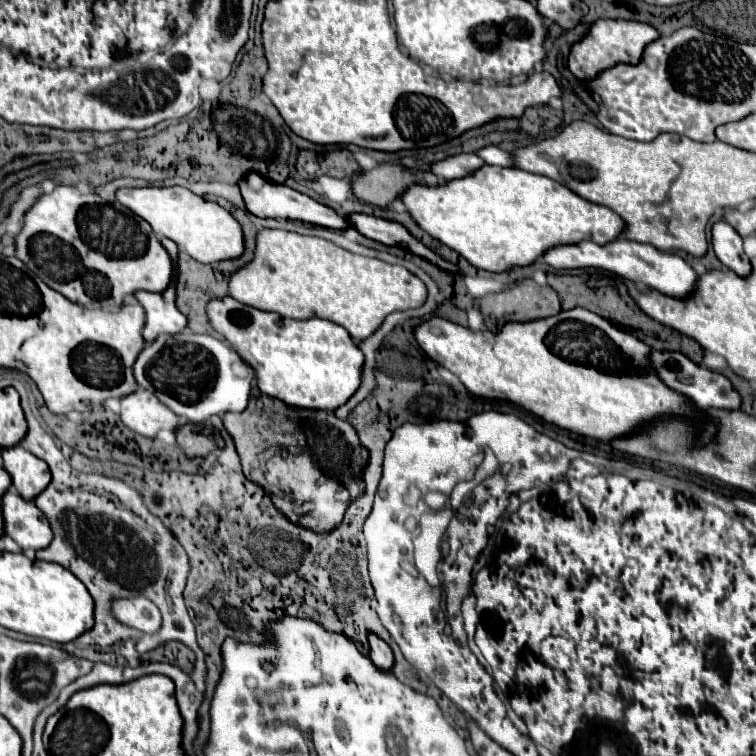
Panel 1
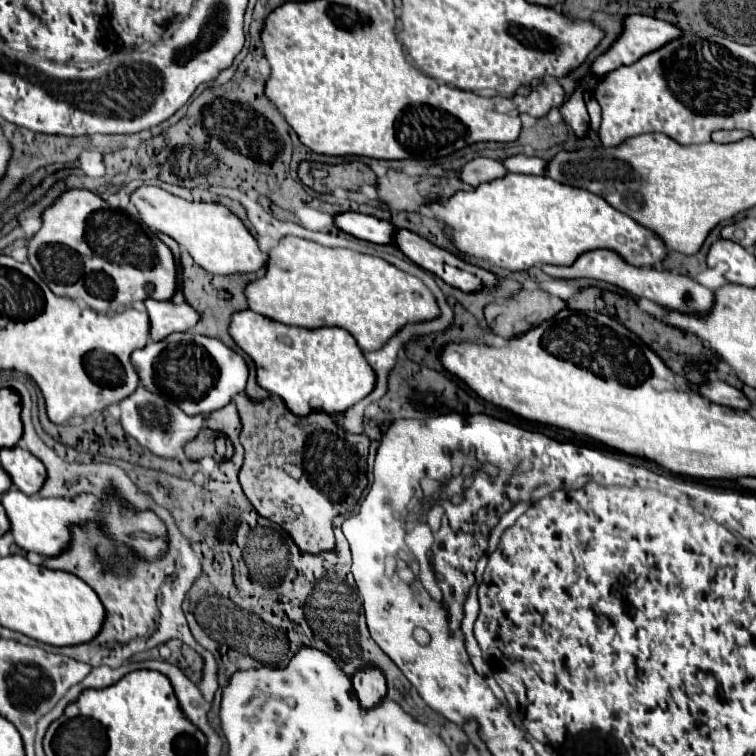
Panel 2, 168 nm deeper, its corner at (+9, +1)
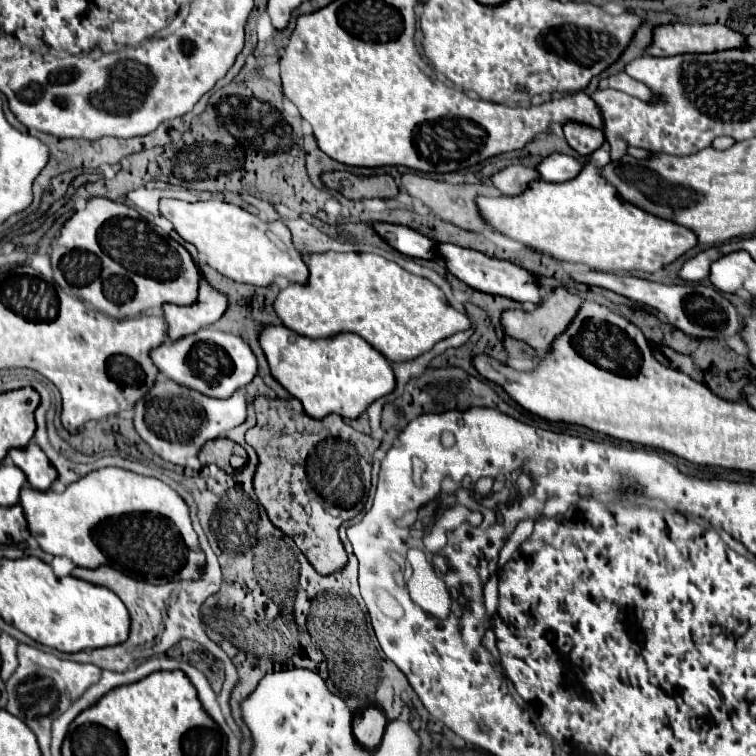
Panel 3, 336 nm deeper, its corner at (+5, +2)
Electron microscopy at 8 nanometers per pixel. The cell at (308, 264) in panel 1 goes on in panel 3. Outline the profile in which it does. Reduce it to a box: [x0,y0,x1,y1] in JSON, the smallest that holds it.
[275,253,473,361]

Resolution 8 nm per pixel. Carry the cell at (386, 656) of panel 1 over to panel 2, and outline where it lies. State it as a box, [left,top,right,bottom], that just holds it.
[353,666,387,708]

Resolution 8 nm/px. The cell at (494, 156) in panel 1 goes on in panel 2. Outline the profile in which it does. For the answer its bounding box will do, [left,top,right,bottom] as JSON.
[501,156,545,174]

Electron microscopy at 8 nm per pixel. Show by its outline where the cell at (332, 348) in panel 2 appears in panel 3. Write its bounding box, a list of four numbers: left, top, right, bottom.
[261,327,395,419]

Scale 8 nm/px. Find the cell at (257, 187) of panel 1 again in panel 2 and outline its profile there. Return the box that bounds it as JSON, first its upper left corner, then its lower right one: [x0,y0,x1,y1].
[333,212,395,244]

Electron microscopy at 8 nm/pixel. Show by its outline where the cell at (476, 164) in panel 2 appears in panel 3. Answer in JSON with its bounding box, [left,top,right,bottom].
[493,165,541,195]

